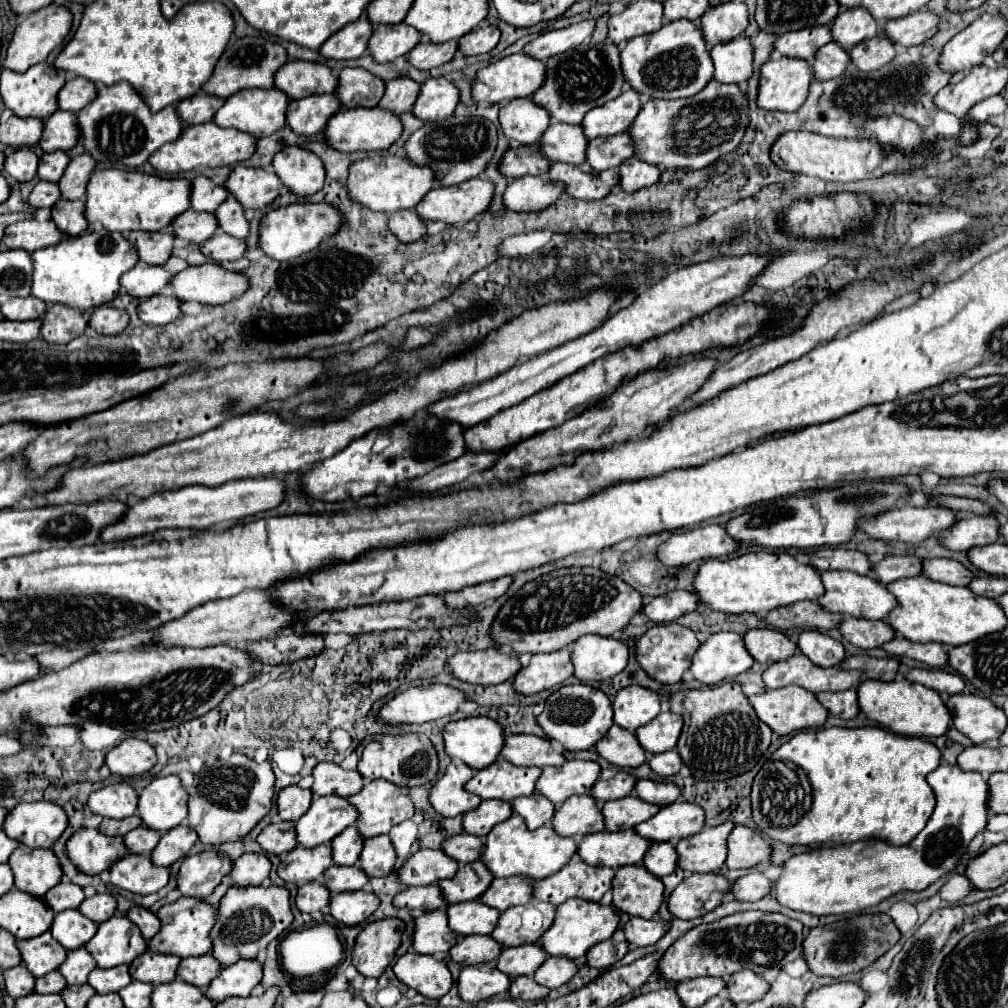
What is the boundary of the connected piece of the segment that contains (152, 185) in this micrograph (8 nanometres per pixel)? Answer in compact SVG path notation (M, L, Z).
M103 169L93 171L87 183L87 199L85 199L85 219L89 223L101 223L107 231L129 233L135 229L141 231L159 231L169 227L173 217L181 215L189 209L189 181L187 179L165 179L157 175L147 175L139 171L121 171L121 169Z

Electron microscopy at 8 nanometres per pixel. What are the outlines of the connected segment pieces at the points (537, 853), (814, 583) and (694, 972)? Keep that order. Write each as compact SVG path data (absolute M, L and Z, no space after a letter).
M511 815L507 821L497 823L485 841L485 851L481 855L481 861L489 869L493 877L513 877L523 875L527 879L543 879L553 873L557 873L563 865L569 863L573 853L577 851L577 843L569 837L557 835L551 827L543 825L537 831L525 829L525 821L521 817Z
M757 551L735 559L707 559L699 565L693 579L693 593L703 605L721 613L755 613L765 615L769 609L789 605L801 599L817 599L821 595L819 573L811 565L797 561L789 553Z
M745 911L733 913L713 923L703 923L681 935L659 959L659 977L669 983L681 983L695 977L729 977L737 971L751 969L765 975L767 971L781 969L783 965L801 957L803 925L781 913Z

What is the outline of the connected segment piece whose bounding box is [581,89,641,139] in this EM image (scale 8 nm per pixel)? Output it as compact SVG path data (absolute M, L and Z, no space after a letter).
M627 89L617 99L589 111L581 121L583 133L587 139L625 133L633 123L633 117L637 117L639 109L641 95L633 93L633 89Z

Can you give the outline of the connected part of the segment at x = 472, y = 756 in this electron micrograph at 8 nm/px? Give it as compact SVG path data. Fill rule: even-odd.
M467 717L451 721L443 731L445 753L451 759L461 759L475 771L489 767L499 757L503 741L503 729L489 717Z

